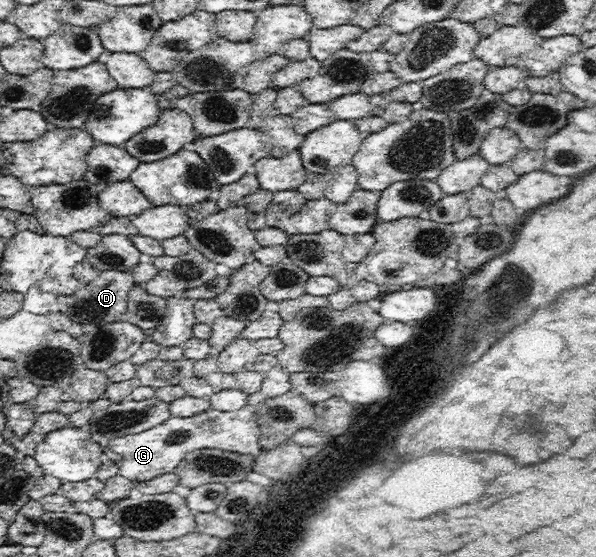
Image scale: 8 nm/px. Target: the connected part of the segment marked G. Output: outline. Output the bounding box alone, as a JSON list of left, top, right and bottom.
[107,363,292,483]

